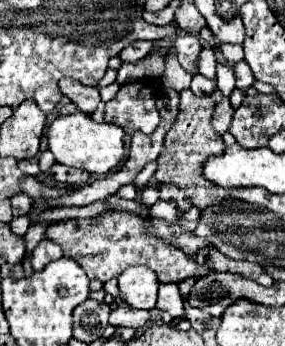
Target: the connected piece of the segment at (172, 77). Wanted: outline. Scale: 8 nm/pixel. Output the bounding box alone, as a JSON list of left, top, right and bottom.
[162,46,192,92]

